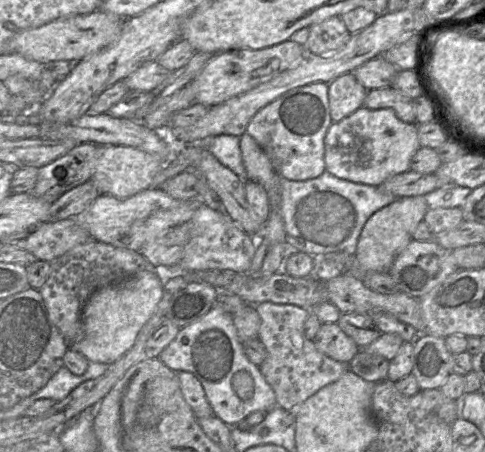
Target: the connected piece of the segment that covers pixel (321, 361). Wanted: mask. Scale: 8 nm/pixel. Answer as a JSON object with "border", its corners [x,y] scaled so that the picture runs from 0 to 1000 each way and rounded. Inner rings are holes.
{"border":[[[561,668],[534,670],[526,681],[538,706],[530,748],[551,777],[551,788],[534,816],[567,867],[571,898],[608,912],[625,889],[662,858],[695,843],[718,816],[715,805],[662,781],[647,757],[631,746],[627,715],[641,684]]]}

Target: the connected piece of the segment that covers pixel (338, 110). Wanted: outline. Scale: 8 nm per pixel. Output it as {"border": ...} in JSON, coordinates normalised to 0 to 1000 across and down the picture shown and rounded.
{"border":[[[728,162],[707,164],[678,181],[676,228],[685,270],[701,270],[744,239],[757,204]]]}

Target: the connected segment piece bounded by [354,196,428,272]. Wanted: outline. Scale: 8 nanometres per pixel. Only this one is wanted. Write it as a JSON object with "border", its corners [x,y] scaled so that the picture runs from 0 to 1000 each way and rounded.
{"border":[[[874,434],[819,438],[775,467],[753,493],[736,535],[730,571],[757,600],[800,602],[814,571],[847,535],[860,498],[874,489],[882,456]]]}

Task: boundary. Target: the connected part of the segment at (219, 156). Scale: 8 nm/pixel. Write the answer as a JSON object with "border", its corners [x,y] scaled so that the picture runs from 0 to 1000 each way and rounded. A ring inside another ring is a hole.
{"border":[[[449,299],[414,316],[458,365],[474,374],[495,396],[507,398],[491,301]]]}

